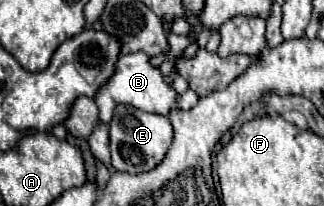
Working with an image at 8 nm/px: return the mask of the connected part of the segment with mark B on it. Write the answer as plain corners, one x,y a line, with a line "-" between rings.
144,51
122,55
120,61
118,61
118,67
116,67
116,73
112,75
110,83
106,87
102,87
98,91
98,95
94,97
94,101
96,101
98,109
100,109
100,121
102,123
110,123
112,111
114,111
114,107
118,103
132,105
136,109
156,113
156,115
168,115
176,107
176,99
178,99
178,93
166,81
166,77
162,75
160,67
150,63
150,57

